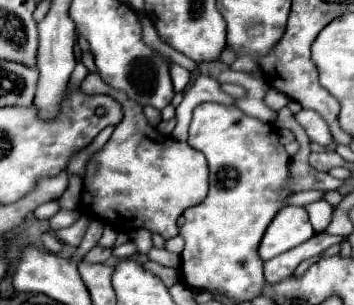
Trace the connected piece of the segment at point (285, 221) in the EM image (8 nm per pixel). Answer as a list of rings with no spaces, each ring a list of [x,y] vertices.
[[[286,205],[276,213],[272,223],[268,225],[264,239],[260,243],[260,257],[264,261],[308,241],[314,235],[308,213],[304,207]]]

